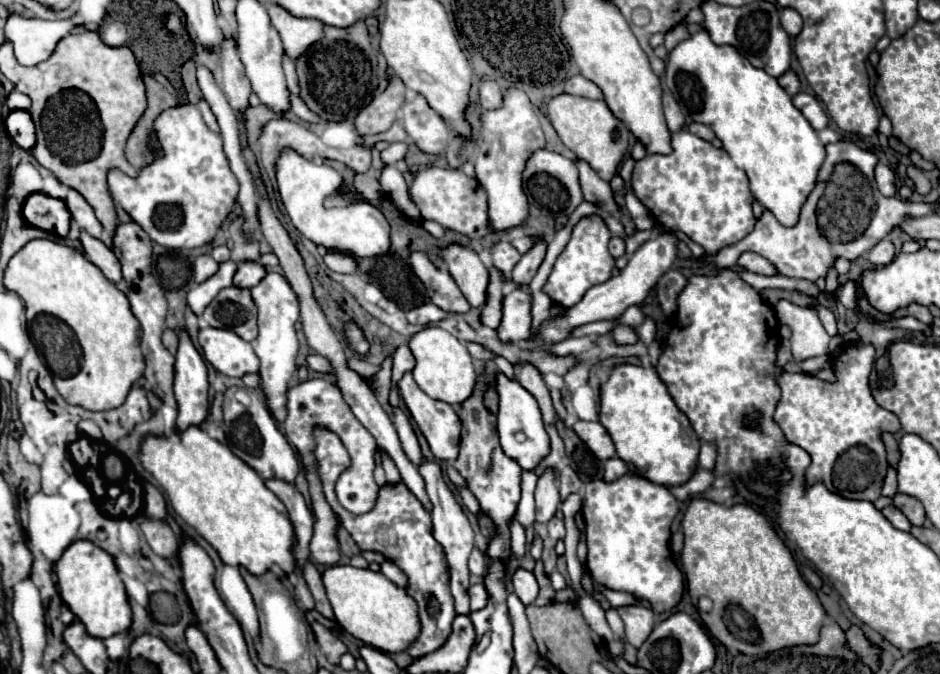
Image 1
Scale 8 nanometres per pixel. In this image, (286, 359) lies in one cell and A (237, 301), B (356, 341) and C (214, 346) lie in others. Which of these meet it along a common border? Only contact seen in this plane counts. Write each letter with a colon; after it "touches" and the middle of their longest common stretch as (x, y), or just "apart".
A: touches (256, 315)
B: apart
C: touches (257, 356)

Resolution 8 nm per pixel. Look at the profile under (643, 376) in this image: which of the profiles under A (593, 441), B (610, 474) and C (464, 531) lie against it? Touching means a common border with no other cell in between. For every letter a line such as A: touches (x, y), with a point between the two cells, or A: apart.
A: touches (609, 436)
B: touches (623, 461)
C: apart

